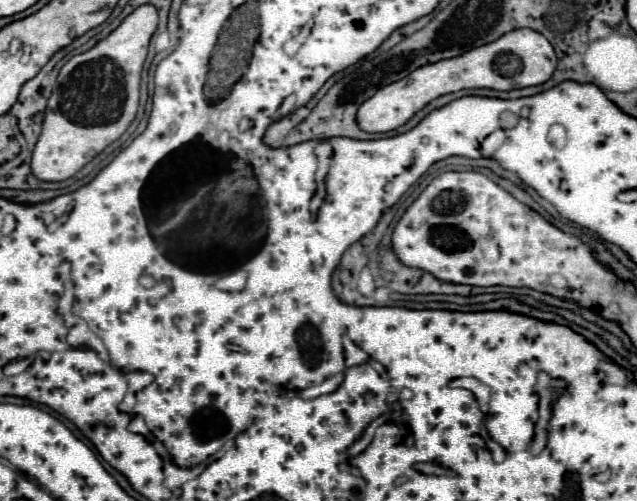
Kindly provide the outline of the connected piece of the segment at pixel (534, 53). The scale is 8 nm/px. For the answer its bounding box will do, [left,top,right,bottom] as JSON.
[358,29,556,133]

